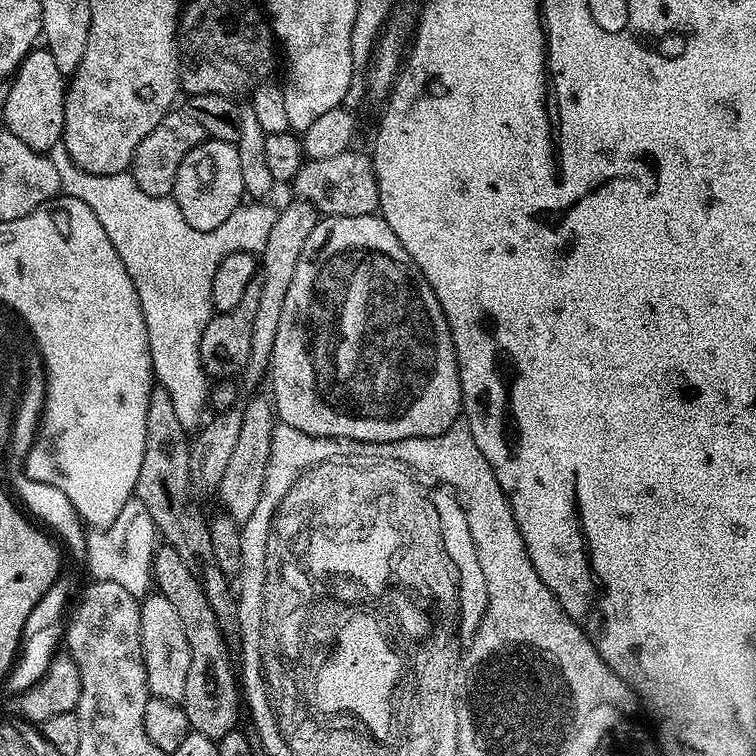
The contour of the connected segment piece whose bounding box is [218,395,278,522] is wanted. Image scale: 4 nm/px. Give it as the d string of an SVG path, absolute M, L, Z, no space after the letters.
M267 395L256 396L243 405L242 430L238 430L238 443L230 453L230 462L222 474L218 489L222 512L237 522L247 522L262 498L262 482L266 482L266 466L270 462L270 442L278 423L275 407Z

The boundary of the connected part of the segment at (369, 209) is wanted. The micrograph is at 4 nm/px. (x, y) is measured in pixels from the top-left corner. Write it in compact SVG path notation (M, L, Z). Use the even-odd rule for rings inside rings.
M349 150L331 158L308 160L290 182L295 199L304 200L316 207L324 216L357 216L373 214L379 209L378 178L374 174L372 157L367 151Z

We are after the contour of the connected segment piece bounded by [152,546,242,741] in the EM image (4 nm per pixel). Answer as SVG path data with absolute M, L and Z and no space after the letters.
M157 547L156 557L152 559L152 579L159 595L170 598L174 610L178 610L178 618L182 618L182 630L186 630L186 642L190 642L190 670L186 670L186 690L182 701L188 727L198 734L206 734L206 738L220 740L226 734L237 731L239 724L236 723L240 716L242 720L242 692L238 687L233 653L224 641L202 586L194 574L186 570L182 558L178 558L174 549Z

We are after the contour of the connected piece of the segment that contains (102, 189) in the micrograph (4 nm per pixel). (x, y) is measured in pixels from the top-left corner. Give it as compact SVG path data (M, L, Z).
M66 168L60 184L72 184L72 196L86 202L86 206L94 210L94 218L98 218L98 222L102 222L102 230L106 230L106 238L114 242L114 250L118 250L118 258L122 258L122 266L126 266L126 274L130 274L134 290L138 290L142 314L146 318L146 338L150 342L155 383L164 388L166 394L170 394L170 402L174 402L178 422L182 422L186 429L195 429L201 423L200 415L204 408L206 412L210 404L210 377L205 372L200 357L200 343L202 330L206 330L214 315L210 298L214 270L218 270L218 262L222 262L226 254L263 252L266 238L270 238L270 230L276 221L275 209L268 202L244 202L234 210L234 214L230 214L230 218L226 218L226 222L222 222L222 226L203 232L194 230L194 226L190 226L186 218L182 218L182 210L178 210L175 200L167 196L154 198L138 190L138 182L134 182L128 172L90 174L82 170L82 174L86 175L72 176L72 168Z

